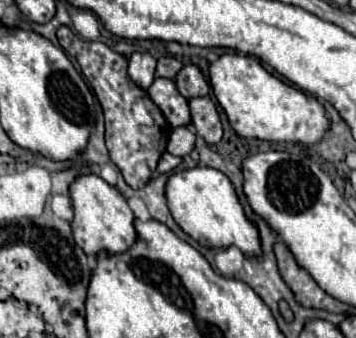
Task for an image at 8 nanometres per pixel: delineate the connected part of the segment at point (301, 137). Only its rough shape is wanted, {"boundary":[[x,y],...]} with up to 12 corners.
{"boundary":[[223,54],[209,82],[245,138],[315,144],[315,96],[257,58]]}

